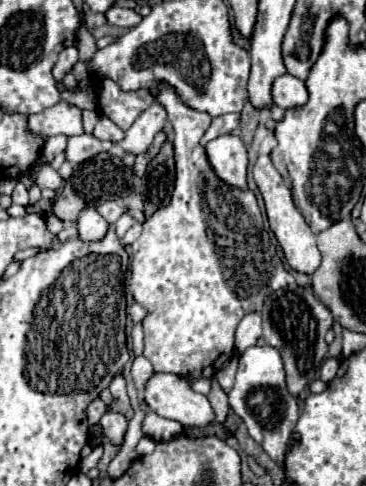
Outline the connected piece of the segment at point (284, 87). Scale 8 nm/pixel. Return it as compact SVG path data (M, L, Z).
M283 74L273 82L273 104L291 110L297 106L303 106L307 102L307 88L305 82L291 74Z

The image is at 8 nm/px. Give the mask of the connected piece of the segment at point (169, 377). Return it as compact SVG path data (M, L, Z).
M155 372L147 384L145 384L145 404L157 412L159 416L163 418L169 418L169 420L177 420L179 424L183 426L195 426L195 428L203 428L203 426L209 426L213 424L213 408L209 404L209 400L191 390L191 384L179 376L179 374L165 374L165 372Z

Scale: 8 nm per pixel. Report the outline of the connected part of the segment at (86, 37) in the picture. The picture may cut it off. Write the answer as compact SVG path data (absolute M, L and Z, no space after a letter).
M85 26L79 28L79 32L77 32L77 46L79 46L79 58L81 58L83 62L91 60L91 56L93 56L95 50L97 50L95 38L91 36L91 32L89 32Z

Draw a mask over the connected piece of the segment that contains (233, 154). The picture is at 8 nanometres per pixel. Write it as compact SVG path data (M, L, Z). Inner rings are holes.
M223 134L211 140L207 146L207 156L215 174L237 188L247 188L247 148L239 136Z

